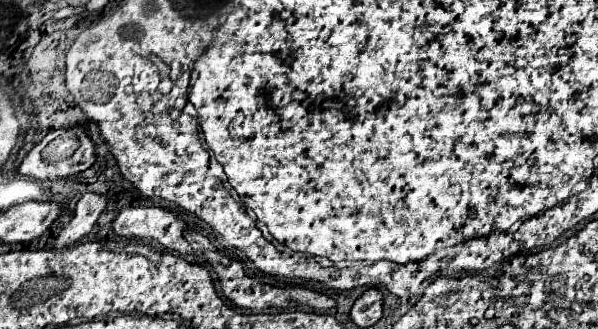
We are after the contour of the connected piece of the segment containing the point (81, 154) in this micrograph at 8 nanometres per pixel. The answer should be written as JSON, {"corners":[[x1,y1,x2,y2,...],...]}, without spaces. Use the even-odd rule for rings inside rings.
{"corners":[[58,129,58,131,50,131,38,145,34,145,34,149,22,161,20,173,42,181,56,177,70,177,86,171,88,167,94,165,94,161,96,161,96,147,86,131,78,129,78,133,74,133,74,131]]}

